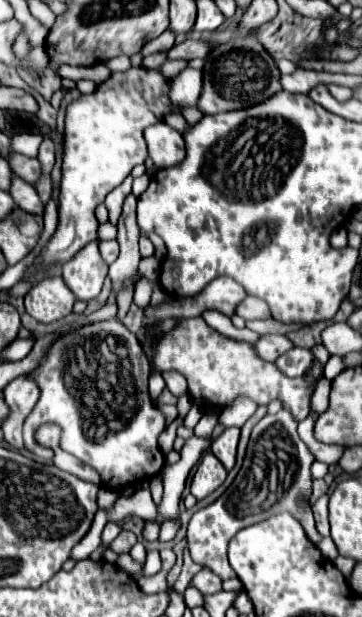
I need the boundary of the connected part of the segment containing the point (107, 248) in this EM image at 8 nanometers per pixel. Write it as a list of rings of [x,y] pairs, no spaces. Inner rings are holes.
[[[116,240],[100,242],[100,254],[102,254],[106,264],[112,264],[118,258],[118,242]]]

